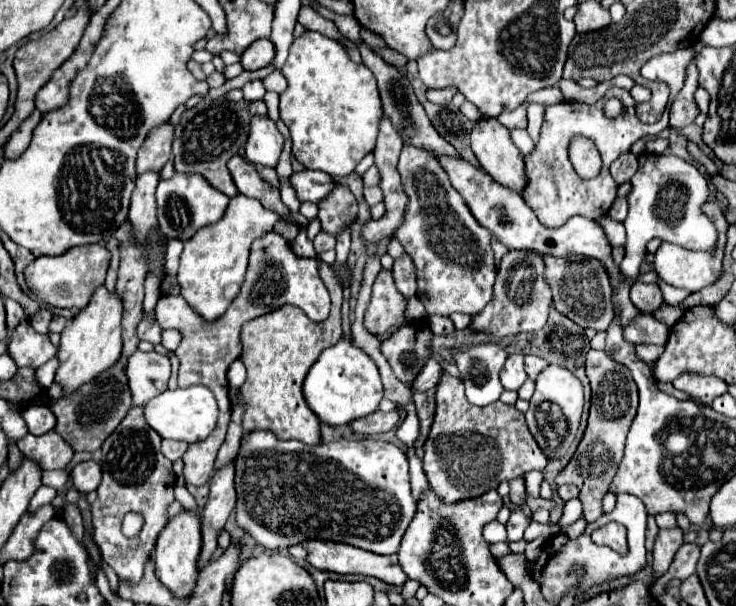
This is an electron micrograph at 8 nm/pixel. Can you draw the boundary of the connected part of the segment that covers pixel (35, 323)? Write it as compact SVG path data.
M39 310L35 316L31 316L31 326L37 330L37 332L41 332L41 334L47 334L49 330L49 322L51 322L51 318L53 318L53 314L51 314L51 310Z

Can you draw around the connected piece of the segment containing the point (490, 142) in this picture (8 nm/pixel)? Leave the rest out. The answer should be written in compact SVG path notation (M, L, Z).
M483 118L479 124L475 124L473 132L471 132L471 148L481 164L481 168L501 186L521 194L527 186L527 172L525 172L525 164L523 164L523 154L517 150L517 146L511 142L509 130L505 126L501 126L497 120L493 118Z

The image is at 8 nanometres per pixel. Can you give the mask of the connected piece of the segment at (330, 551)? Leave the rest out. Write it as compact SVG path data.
M307 540L307 542L303 542L303 548L307 550L307 562L317 570L327 570L327 572L337 572L337 574L375 576L375 578L379 578L387 584L393 584L393 586L403 586L407 580L395 554L379 556L379 554L371 554L361 548L355 548L355 546L349 546L343 542L331 542L331 540Z

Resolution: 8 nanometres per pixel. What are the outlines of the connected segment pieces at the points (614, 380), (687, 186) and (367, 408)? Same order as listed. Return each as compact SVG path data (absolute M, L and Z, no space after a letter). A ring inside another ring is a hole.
M589 350L585 368L587 368L587 378L591 382L591 390L593 390L589 424L581 444L577 446L575 456L571 458L567 468L557 476L557 484L579 486L581 490L579 498L585 508L585 520L587 524L591 524L603 514L603 506L601 506L603 496L609 490L609 484L623 458L625 436L637 414L637 386L631 378L631 372L623 364L611 360L605 352Z
M645 152L639 156L639 168L629 180L629 184L631 184L631 192L627 194L629 214L623 220L623 226L627 228L625 258L621 262L623 276L635 278L639 274L641 262L645 258L645 244L651 238L673 242L689 250L711 254L715 252L717 228L701 212L701 204L709 196L709 184L705 184L705 176L701 176L701 172L695 166L671 154L659 156Z
M350 284L343 286L343 300L341 312L343 312L343 332L345 338L339 340L335 346L321 352L319 360L311 366L305 382L303 382L303 396L307 400L307 406L315 412L315 416L329 426L341 426L349 424L357 418L369 416L379 408L379 402L383 398L383 384L379 370L375 362L357 346L351 342L350 311Z

